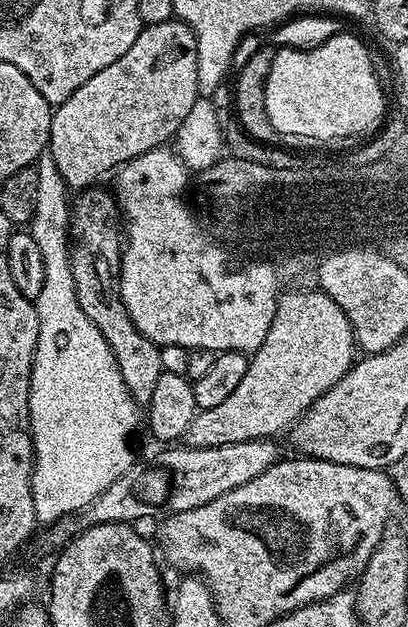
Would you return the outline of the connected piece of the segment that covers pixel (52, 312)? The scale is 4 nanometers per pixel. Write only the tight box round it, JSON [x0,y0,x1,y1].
[28,151,138,527]

